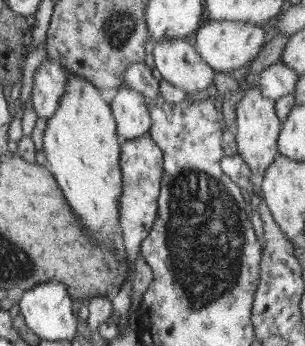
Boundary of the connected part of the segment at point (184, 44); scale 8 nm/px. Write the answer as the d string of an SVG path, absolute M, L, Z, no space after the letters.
M189 38L156 42L153 54L162 78L184 93L203 92L214 84L215 71L208 68Z

